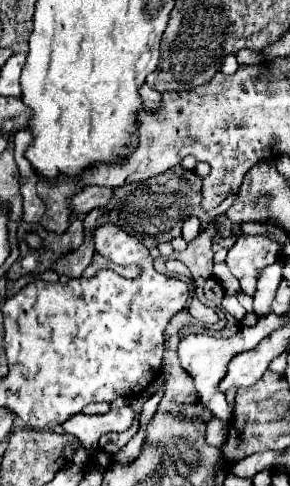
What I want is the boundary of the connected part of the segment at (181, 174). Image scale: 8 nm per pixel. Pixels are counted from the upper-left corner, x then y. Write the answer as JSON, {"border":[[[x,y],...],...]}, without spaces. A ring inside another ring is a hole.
{"border":[[[182,165],[172,167],[172,169],[164,171],[162,175],[156,175],[154,179],[146,179],[146,181],[138,181],[138,183],[118,187],[118,189],[112,191],[112,199],[106,207],[96,207],[94,211],[90,211],[84,217],[84,233],[86,233],[84,245],[80,245],[76,251],[72,251],[68,255],[62,255],[52,265],[52,269],[58,275],[66,275],[70,279],[80,277],[82,271],[92,261],[92,235],[94,235],[94,229],[106,225],[106,223],[122,227],[124,231],[128,231],[130,235],[134,235],[136,239],[146,243],[146,247],[158,247],[160,243],[166,243],[172,237],[178,237],[182,223],[192,215],[198,217],[200,223],[208,223],[210,219],[216,219],[218,215],[224,215],[226,209],[238,201],[238,195],[230,195],[222,205],[218,205],[210,213],[202,209],[200,201],[202,201],[202,177],[196,171],[184,169]]]}

